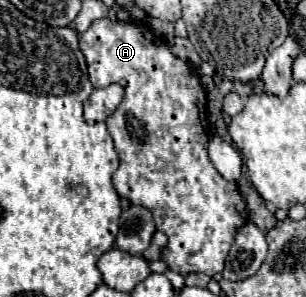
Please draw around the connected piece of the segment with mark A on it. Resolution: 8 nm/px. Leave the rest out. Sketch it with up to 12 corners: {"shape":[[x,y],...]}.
{"shape":[[141,22],[79,36],[117,194],[183,276],[221,272],[247,210],[207,156],[207,95]]}

